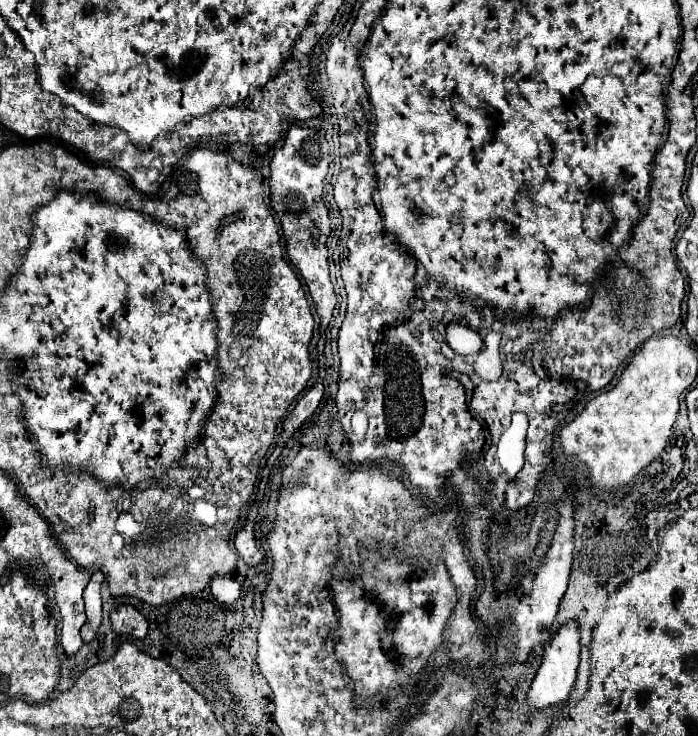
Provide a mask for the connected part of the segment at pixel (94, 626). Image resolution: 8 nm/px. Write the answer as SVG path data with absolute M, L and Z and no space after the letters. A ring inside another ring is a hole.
M96 570L92 576L90 576L90 582L84 590L84 604L86 604L86 624L82 626L82 638L84 642L90 642L100 626L100 620L102 620L102 598L100 598L100 586L102 586L102 572Z

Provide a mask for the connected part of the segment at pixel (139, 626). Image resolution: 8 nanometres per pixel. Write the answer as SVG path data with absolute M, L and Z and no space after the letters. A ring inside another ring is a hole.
M122 604L110 612L112 628L116 634L130 634L134 638L144 638L148 632L148 622L140 610L132 604Z

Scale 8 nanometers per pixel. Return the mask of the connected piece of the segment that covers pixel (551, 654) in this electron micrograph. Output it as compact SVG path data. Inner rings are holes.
M568 620L562 624L552 638L544 644L544 656L542 664L538 668L538 674L532 682L532 688L528 692L528 704L532 712L556 704L564 704L568 700L568 694L576 682L576 668L580 662L580 624L576 620Z

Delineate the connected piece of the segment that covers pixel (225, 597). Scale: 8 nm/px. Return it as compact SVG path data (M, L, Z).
M216 576L210 582L210 592L218 602L232 604L240 598L240 584L234 578L228 578L228 576Z

